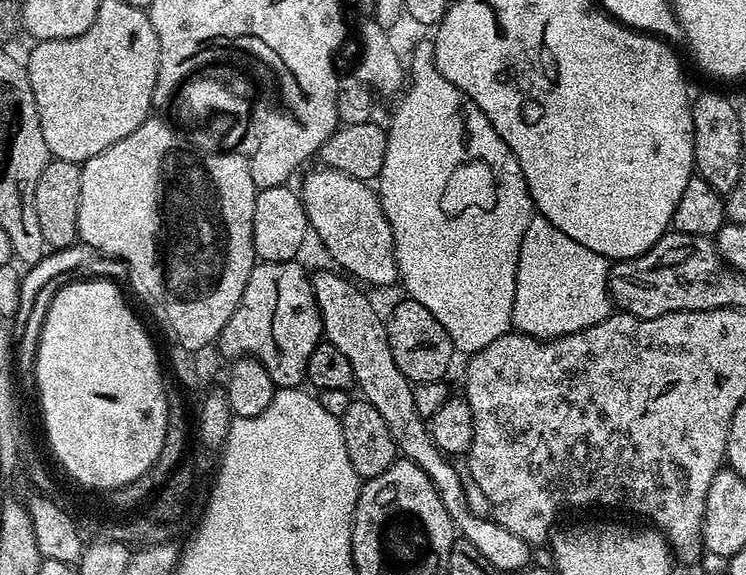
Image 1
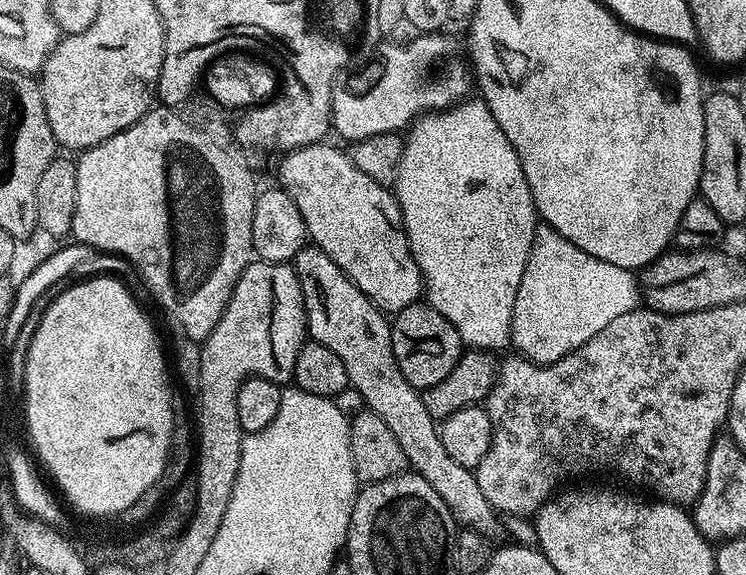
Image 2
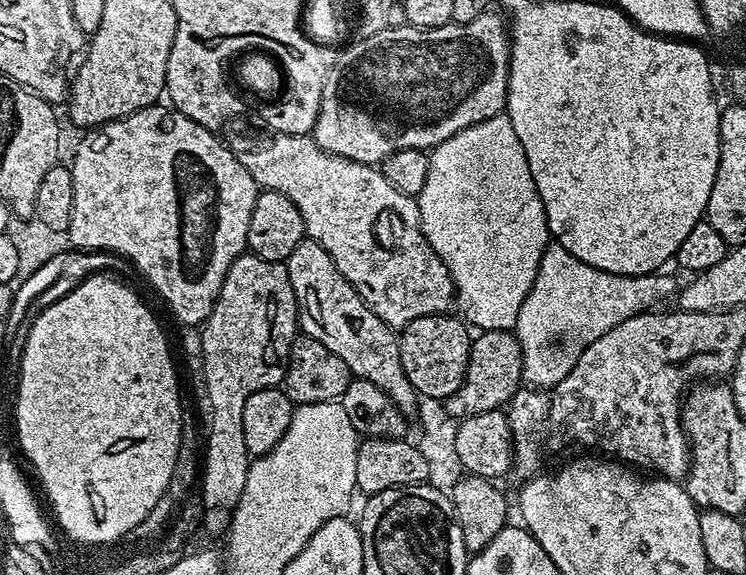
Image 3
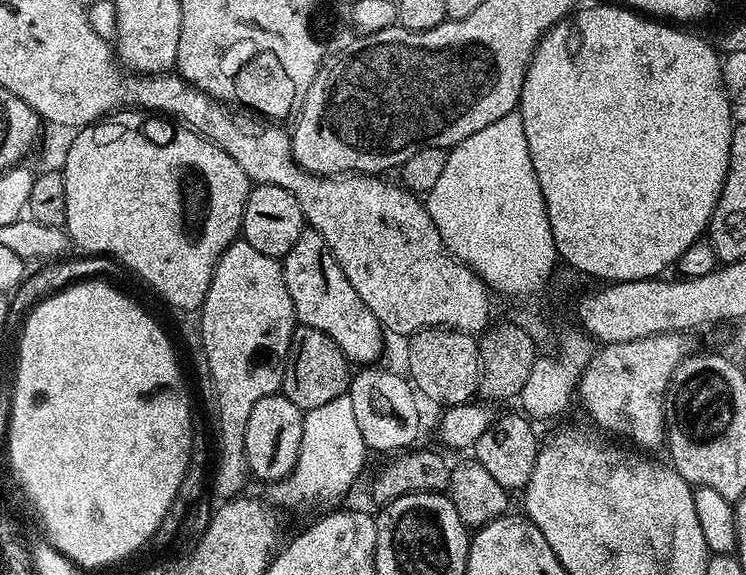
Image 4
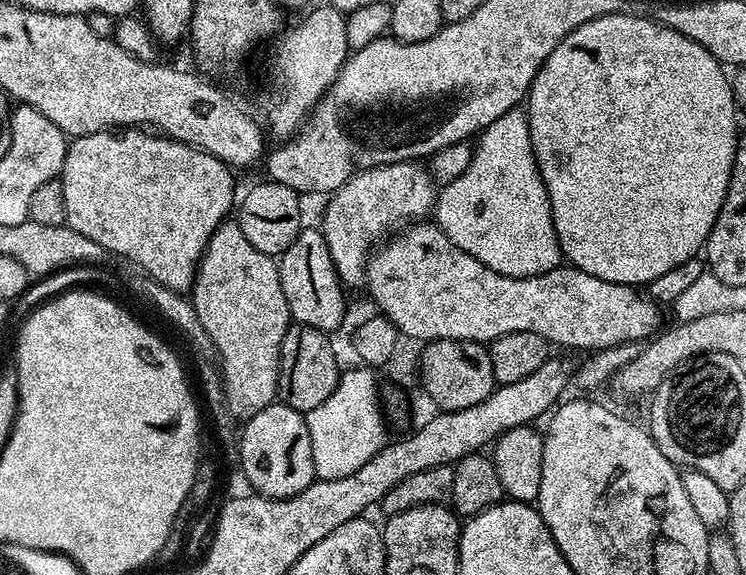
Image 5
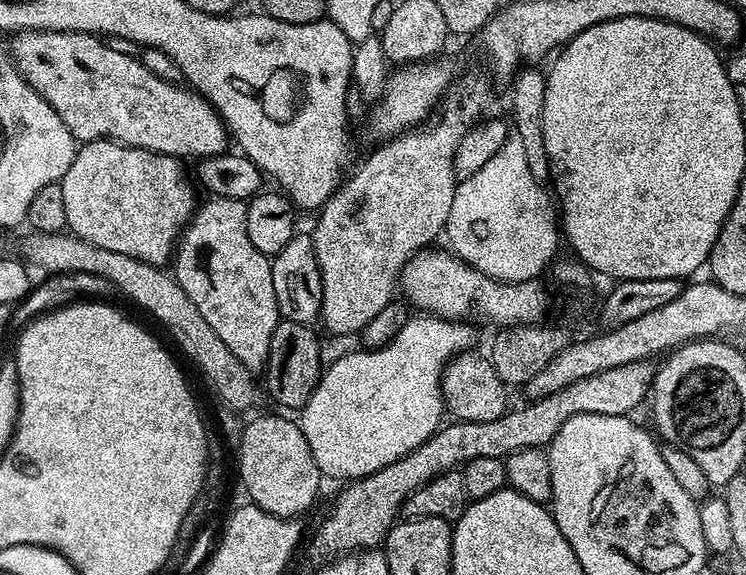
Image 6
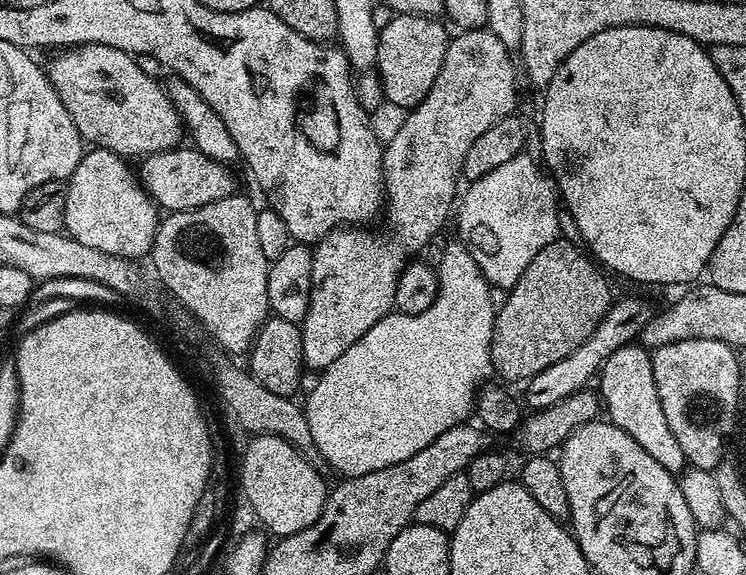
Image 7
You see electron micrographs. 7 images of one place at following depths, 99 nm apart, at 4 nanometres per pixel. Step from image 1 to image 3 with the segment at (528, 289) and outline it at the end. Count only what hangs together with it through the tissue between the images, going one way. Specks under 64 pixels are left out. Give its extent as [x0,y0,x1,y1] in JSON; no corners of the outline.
[515,242,678,390]

